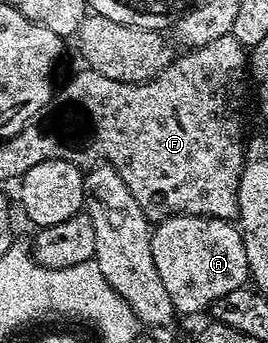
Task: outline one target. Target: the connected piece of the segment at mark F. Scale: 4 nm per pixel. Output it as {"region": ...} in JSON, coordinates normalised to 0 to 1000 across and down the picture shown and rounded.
{"region":[[[825,108],[791,114],[791,125],[754,131],[743,143],[709,143],[683,152],[683,160],[653,163],[627,195],[612,195],[560,236],[437,236],[403,230],[328,195],[306,204],[250,242],[220,257],[209,271],[213,292],[250,294],[261,306],[280,306],[299,327],[321,329],[336,350],[336,376],[351,385],[351,423],[366,431],[366,446],[384,472],[414,481],[463,522],[478,557],[522,592],[537,627],[567,650],[619,641],[623,633],[683,633],[716,627],[720,633],[802,633],[840,644],[873,644],[888,630],[888,525],[903,507],[903,487],[918,475],[922,426],[903,423],[903,327],[918,318],[918,236],[925,248],[925,143],[899,131],[877,108]]]}

